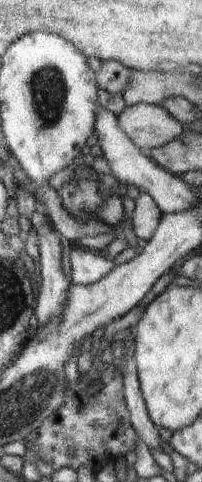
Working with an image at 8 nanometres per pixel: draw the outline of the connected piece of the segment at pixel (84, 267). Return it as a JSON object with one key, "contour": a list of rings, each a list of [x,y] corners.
{"contour":[[[71,249],[66,254],[66,259],[71,263],[71,283],[76,285],[90,285],[108,275],[117,266],[114,261],[108,261],[94,254],[94,251],[84,249]]]}

